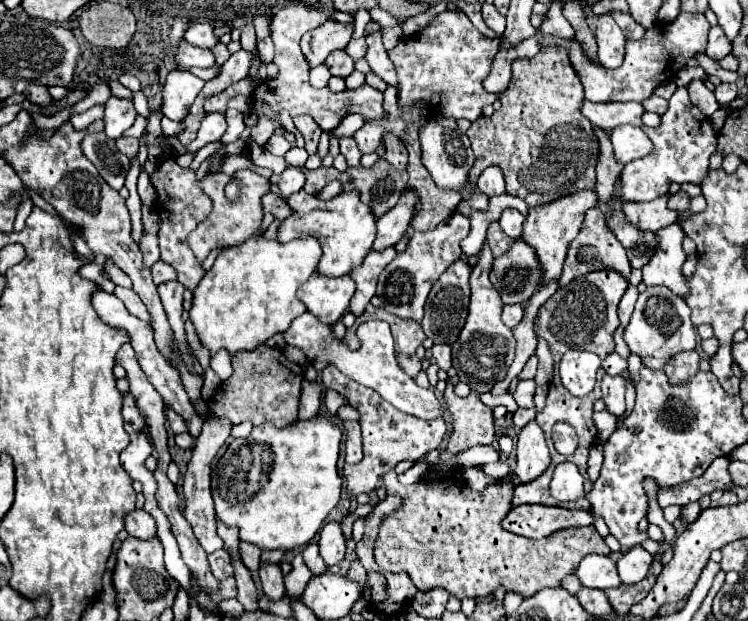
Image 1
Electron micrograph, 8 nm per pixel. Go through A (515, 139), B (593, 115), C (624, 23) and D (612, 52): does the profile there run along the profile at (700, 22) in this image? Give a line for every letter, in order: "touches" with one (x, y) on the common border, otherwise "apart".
A: touches (570, 63)
B: touches (612, 102)
C: touches (640, 38)
D: touches (608, 68)

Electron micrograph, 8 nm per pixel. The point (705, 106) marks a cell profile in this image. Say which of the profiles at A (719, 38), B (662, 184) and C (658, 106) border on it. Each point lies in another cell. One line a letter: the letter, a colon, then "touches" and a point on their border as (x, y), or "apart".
A: apart
B: touches (694, 104)
C: apart

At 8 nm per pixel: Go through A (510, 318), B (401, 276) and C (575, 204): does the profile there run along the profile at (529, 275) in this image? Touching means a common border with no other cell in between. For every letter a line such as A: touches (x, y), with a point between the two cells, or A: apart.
A: touches (514, 303)
B: apart
C: touches (536, 257)

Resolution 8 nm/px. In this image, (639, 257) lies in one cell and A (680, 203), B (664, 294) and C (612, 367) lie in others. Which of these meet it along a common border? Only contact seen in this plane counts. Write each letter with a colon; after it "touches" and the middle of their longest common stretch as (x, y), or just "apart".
A: apart
B: apart
C: apart

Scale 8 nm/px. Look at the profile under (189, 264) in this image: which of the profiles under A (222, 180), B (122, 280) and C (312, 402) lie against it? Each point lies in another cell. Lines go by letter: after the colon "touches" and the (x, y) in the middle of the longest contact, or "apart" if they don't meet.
A: touches (199, 223)
B: apart
C: apart

